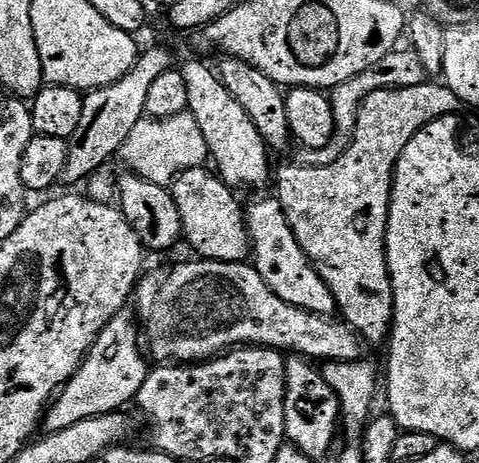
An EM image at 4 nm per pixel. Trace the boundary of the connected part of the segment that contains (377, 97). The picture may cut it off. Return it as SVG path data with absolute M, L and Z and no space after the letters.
M424 82L404 88L378 88L359 107L352 142L331 164L306 168L303 164L278 165L273 184L279 187L277 199L301 250L321 274L335 299L338 315L359 333L364 345L388 343L395 319L395 299L387 265L387 219L391 209L391 181L395 167L409 142L426 126L442 116L460 111L459 99L442 82Z

